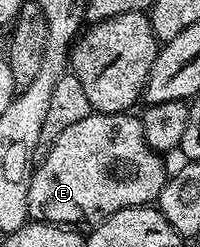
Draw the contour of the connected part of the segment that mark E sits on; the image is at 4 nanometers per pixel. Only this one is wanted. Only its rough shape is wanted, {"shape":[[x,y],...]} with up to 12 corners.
{"shape":[[129,112],[67,126],[29,215],[96,226],[158,199],[167,172]]}

